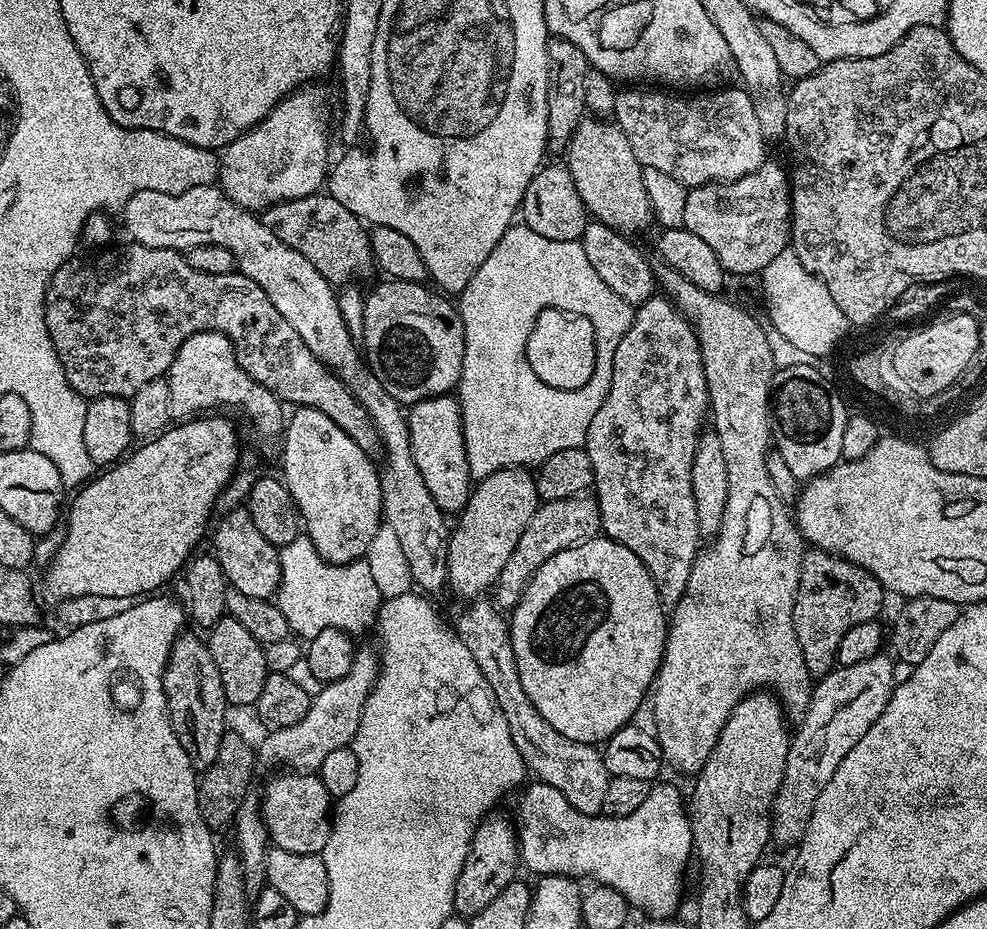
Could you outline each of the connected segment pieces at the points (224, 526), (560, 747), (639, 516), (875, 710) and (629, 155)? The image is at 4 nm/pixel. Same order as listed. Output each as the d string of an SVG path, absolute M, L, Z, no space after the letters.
M240 506L221 518L212 536L212 548L231 587L242 594L250 594L250 598L266 600L275 597L276 591L280 589L280 554L276 547L266 542L266 538L262 538L250 519L247 507Z
M476 598L472 604L454 623L454 631L460 637L462 646L470 650L474 662L478 662L478 670L482 670L482 678L486 678L490 690L494 690L494 698L498 702L498 710L506 718L506 726L510 726L510 738L514 738L514 746L518 746L518 754L522 754L522 762L529 773L532 772L537 781L554 786L554 790L560 791L570 806L587 816L599 816L603 813L606 802L606 786L609 782L609 774L606 770L603 751L597 745L574 742L566 738L566 734L558 734L542 714L538 714L538 706L530 702L526 690L522 690L522 678L518 678L518 666L514 658L514 646L512 645L512 633L509 621L505 613L497 608L495 603L488 598Z
M655 294L633 311L630 330L626 330L626 334L622 334L622 338L614 350L610 390L606 394L606 402L602 402L602 406L598 406L598 414L594 414L594 419L590 422L590 430L584 439L583 449L590 458L594 499L597 506L600 507L600 526L603 535L626 546L626 550L634 550L634 554L638 554L642 566L646 566L650 578L654 578L654 586L658 590L661 604L668 610L675 608L682 598L682 594L686 590L686 582L690 582L692 563L696 561L696 553L702 547L702 537L698 530L698 514L694 510L694 490L690 486L690 466L694 466L694 452L709 412L706 374L702 370L702 354L698 346L696 331L692 329L688 319L676 309L676 305L667 296Z
M881 654L866 658L854 666L837 666L827 676L819 677L812 690L812 701L803 720L791 737L786 754L786 770L782 774L782 786L772 807L772 840L780 844L799 845L808 832L810 814L814 814L814 802L826 787L826 782L834 778L842 758L858 746L858 738L878 722L882 710L886 710L892 697L891 655Z
M604 118L580 120L566 149L566 163L570 170L570 178L574 178L574 186L578 186L582 202L597 221L623 234L640 232L648 223L653 223L652 199L648 193L649 185L644 181L645 168L640 165L638 158L634 158L634 150L630 147L626 134L622 134L615 122L609 122Z

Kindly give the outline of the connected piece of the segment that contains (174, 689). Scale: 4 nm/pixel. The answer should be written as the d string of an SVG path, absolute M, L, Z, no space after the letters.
M181 634L172 643L168 661L164 667L164 693L170 726L186 750L186 758L198 770L211 766L218 758L218 746L226 731L224 708L226 701L222 690L222 678L218 678L218 666L210 654L207 643L196 636Z

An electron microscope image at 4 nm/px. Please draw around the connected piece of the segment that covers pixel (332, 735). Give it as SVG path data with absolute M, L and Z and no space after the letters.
M357 651L350 674L346 678L326 684L311 697L311 704L306 716L294 726L273 728L268 737L258 744L258 760L261 765L281 764L281 769L295 770L301 774L315 773L322 766L323 760L333 752L351 745L366 706L366 698L376 685L380 674L380 662L375 651Z

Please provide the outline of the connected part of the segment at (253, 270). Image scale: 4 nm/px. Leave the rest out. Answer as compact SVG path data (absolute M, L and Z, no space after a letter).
M194 186L182 194L162 194L162 190L138 190L122 209L124 228L137 244L151 248L187 250L194 246L226 246L234 254L236 271L250 282L258 282L266 290L266 298L274 302L278 314L294 326L294 331L310 346L320 361L347 383L354 398L370 416L380 439L384 468L379 469L382 490L383 523L395 531L403 555L410 566L413 585L421 593L445 591L448 582L448 537L450 524L446 514L434 502L422 474L414 462L410 446L410 430L405 409L378 382L366 367L354 334L344 325L340 301L333 285L329 284L311 262L306 262L298 250L286 246L277 236L266 230L263 219L246 208L239 208L228 195L216 186Z

